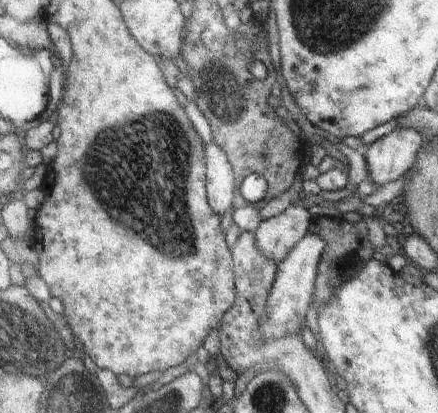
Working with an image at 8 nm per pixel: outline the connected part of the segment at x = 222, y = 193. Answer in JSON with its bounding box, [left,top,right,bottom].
[205,143,238,214]

